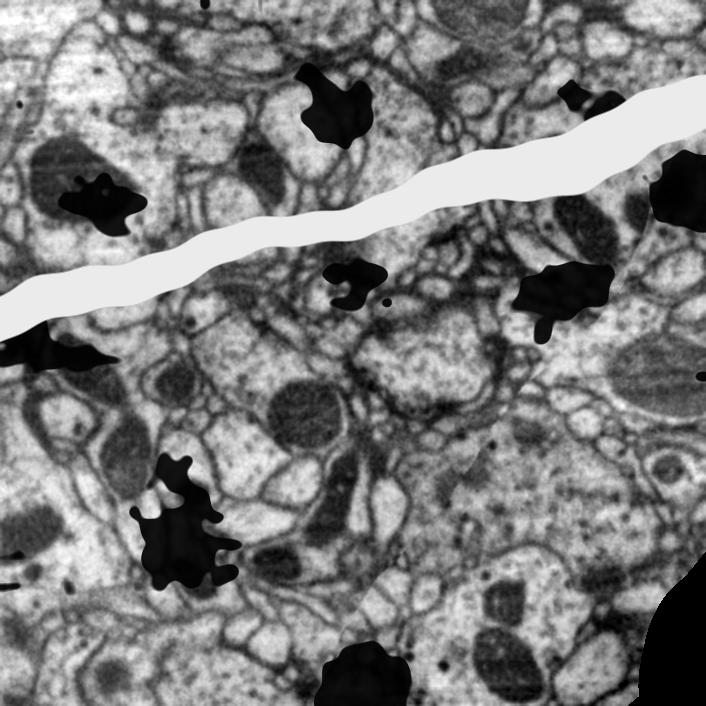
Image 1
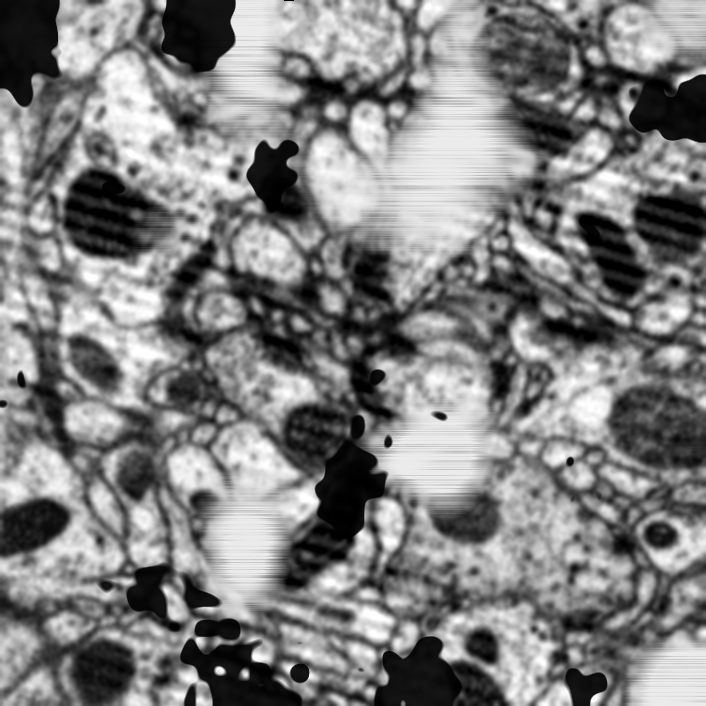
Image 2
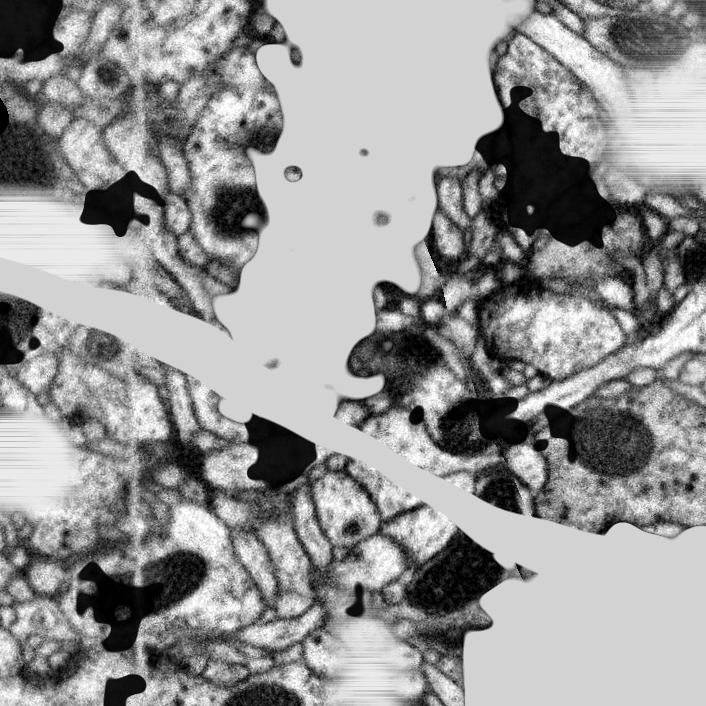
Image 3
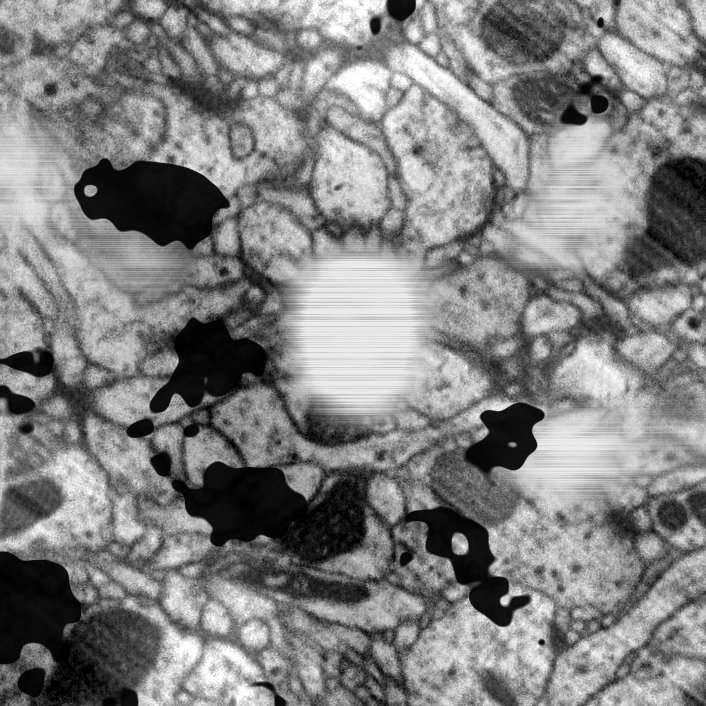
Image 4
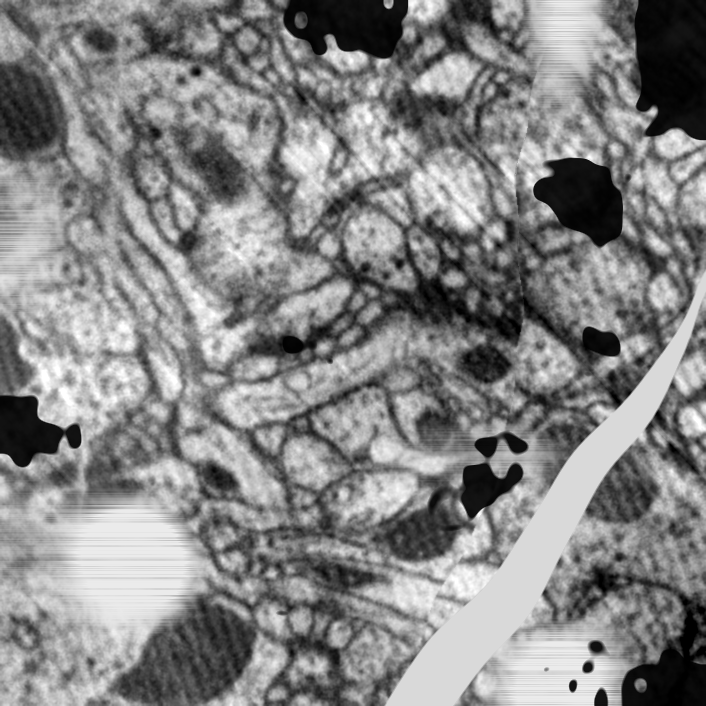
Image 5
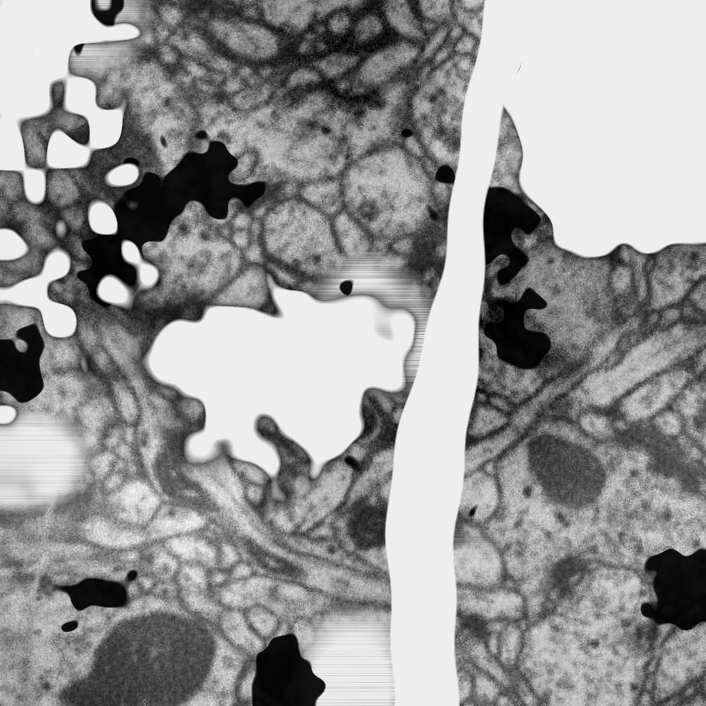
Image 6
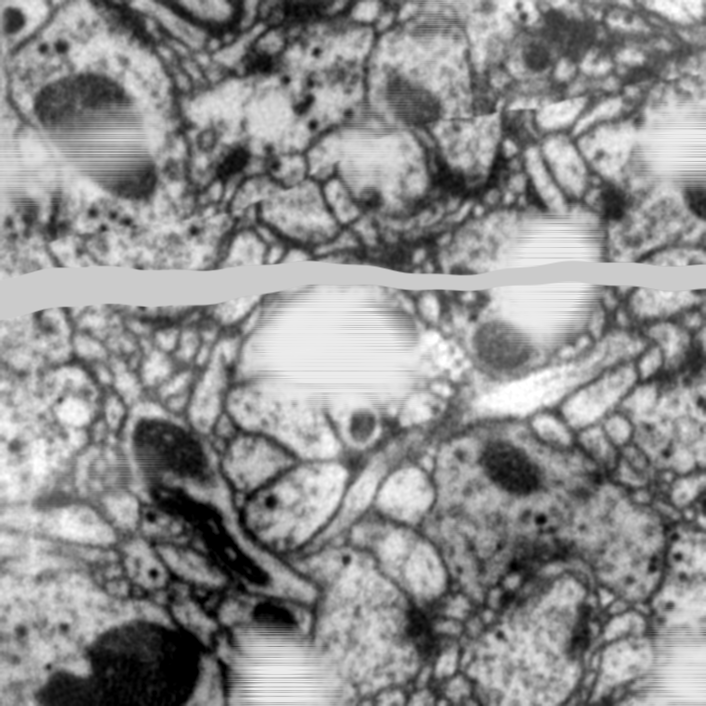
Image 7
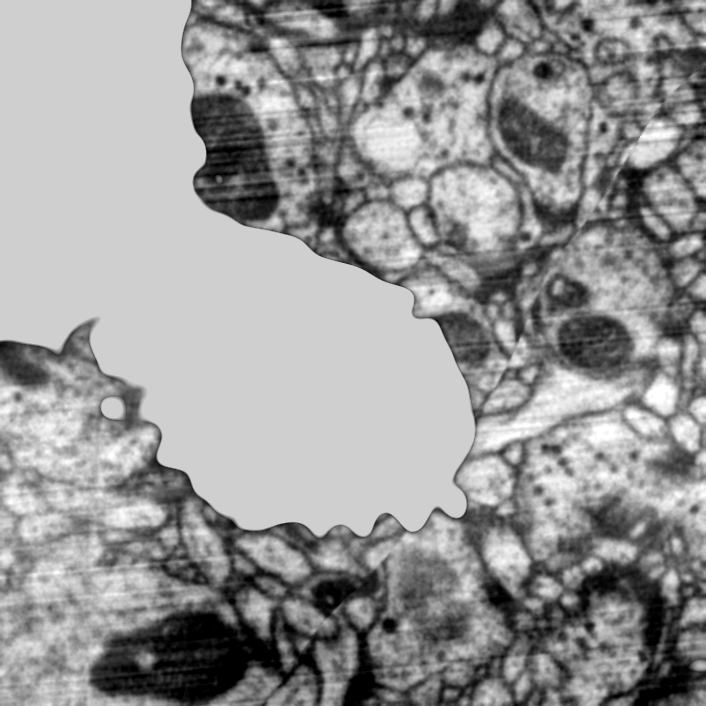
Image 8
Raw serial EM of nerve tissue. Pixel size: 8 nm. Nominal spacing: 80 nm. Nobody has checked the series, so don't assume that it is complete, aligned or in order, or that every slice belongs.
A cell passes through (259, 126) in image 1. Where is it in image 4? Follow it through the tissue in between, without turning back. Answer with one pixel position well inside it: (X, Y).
(349, 184)

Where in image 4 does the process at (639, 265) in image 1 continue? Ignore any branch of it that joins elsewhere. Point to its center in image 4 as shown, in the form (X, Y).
(659, 207)

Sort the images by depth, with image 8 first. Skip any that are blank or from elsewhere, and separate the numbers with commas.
8, 7, 6, 5, 4, 3, 2, 1

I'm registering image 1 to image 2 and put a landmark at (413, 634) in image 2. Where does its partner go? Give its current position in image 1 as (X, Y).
(436, 597)

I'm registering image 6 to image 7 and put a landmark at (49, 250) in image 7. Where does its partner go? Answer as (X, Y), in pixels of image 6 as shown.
(57, 292)

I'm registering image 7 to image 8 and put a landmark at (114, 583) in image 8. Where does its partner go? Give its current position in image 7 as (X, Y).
(51, 598)

